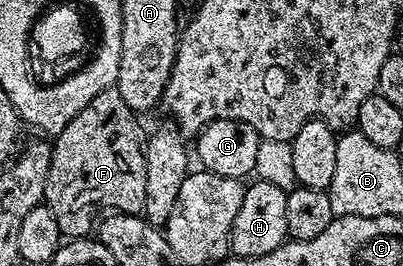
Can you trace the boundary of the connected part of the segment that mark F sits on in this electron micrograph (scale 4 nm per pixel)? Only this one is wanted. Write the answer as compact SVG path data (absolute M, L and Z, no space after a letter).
M112 88L105 92L97 92L97 96L93 96L93 100L89 100L89 104L85 104L85 108L81 108L81 112L77 112L77 116L73 116L73 120L69 120L69 124L65 124L63 131L60 134L54 135L51 148L51 167L45 180L43 202L51 210L53 216L56 217L57 224L60 226L60 232L63 236L74 240L90 235L93 230L93 222L91 226L91 213L94 212L95 206L100 206L103 212L143 214L143 209L145 208L145 164L147 163L147 155L145 153L144 139L142 137L139 139L139 120L141 120L140 115L133 108L129 108L128 104L125 104L121 92Z

